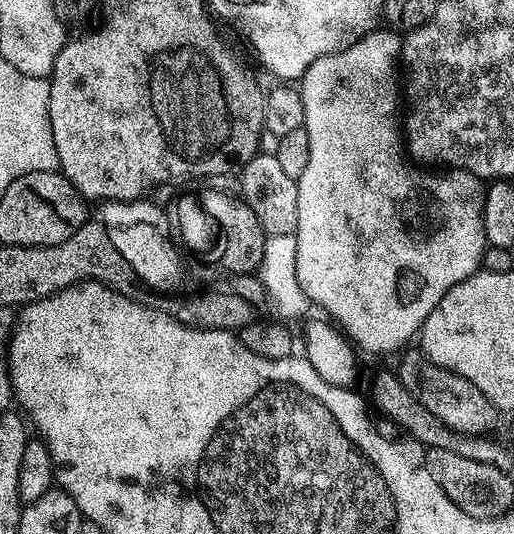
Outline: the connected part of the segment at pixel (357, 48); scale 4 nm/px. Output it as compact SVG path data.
M377 27L369 35L357 39L349 47L336 53L317 59L305 71L297 88L305 103L303 128L309 135L309 164L305 167L305 175L298 179L297 191L297 283L301 283L301 291L305 291L308 302L319 309L324 309L326 316L360 350L367 353L391 353L394 349L402 350L407 340L414 338L423 328L425 319L429 319L429 311L441 303L445 291L457 287L465 279L480 272L483 254L488 248L483 226L483 204L485 203L485 185L478 177L466 173L463 169L447 169L446 171L428 171L416 167L405 156L405 141L401 136L401 73L397 68L397 58L403 52L403 37L390 27Z

